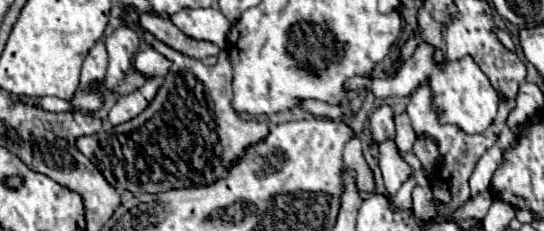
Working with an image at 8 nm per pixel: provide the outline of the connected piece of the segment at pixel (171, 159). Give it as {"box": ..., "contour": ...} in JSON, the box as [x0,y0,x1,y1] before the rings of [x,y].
{"box":[76,33,270,195],"contour":[[[144,33],[144,39],[172,61],[172,69],[166,75],[166,81],[160,87],[156,99],[150,103],[146,111],[130,119],[128,123],[110,127],[90,137],[80,137],[76,145],[116,191],[130,191],[134,195],[140,195],[140,193],[164,193],[170,189],[212,185],[218,179],[228,175],[228,171],[244,157],[248,147],[268,137],[270,133],[268,121],[244,121],[232,109],[230,105],[232,103],[232,65],[226,51],[220,53],[218,65],[206,67],[202,61],[186,57],[166,47],[164,43],[158,43],[154,35],[150,33]]]}

